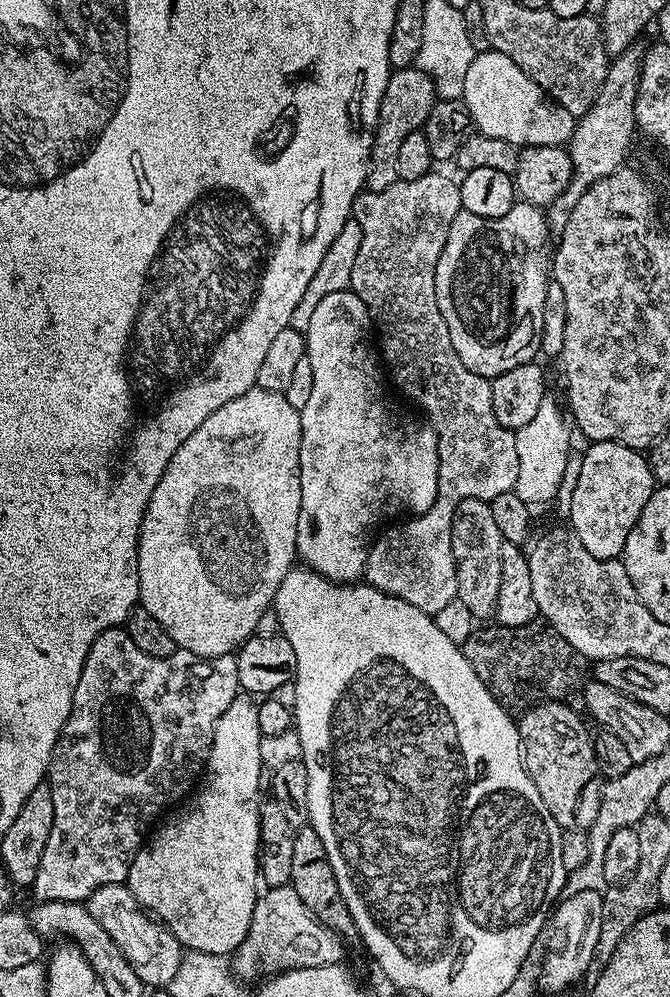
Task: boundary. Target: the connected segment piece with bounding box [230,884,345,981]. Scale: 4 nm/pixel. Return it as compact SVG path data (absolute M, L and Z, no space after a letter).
M283 884L268 888L265 893L265 896L263 893L257 899L250 930L230 960L233 973L241 981L259 981L269 973L279 974L287 972L289 968L317 968L343 961L345 941L337 932L317 920L291 886Z

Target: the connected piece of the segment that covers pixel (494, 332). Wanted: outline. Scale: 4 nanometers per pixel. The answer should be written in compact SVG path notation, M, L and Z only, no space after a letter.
M517 202L512 209L498 218L482 218L478 214L470 214L463 210L450 222L450 234L446 234L446 246L442 246L442 258L438 258L438 266L434 274L434 294L438 302L438 310L442 310L442 318L446 318L446 330L450 330L450 342L454 342L454 354L462 358L462 366L479 376L493 377L506 374L506 370L514 370L514 366L533 363L540 352L540 336L542 330L542 310L546 306L546 290L550 283L550 244L548 248L548 217L535 204Z

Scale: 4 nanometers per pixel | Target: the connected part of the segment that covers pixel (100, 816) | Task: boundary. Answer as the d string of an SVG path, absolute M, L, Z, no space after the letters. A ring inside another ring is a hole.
M123 627L107 628L102 634L98 634L98 638L94 638L84 663L82 678L78 678L78 686L74 690L70 718L66 718L66 726L56 740L52 761L48 764L46 783L51 788L54 798L54 826L50 826L50 838L46 842L46 850L42 850L42 862L38 862L38 874L31 887L31 891L36 892L37 901L49 900L50 902L78 904L87 901L88 896L94 894L94 890L102 886L123 884L127 881L130 866L138 850L144 845L150 829L165 815L169 806L183 801L197 787L208 763L218 718L226 714L226 706L230 706L230 702L234 702L234 698L241 695L241 692L242 689L238 682L238 662L235 655L202 658L198 654L178 650L166 658L154 658L150 654L142 654L142 650L134 646L134 642Z

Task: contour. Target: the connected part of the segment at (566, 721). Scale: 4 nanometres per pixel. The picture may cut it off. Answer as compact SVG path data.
M545 702L523 709L521 716L524 717L519 717L518 720L520 742L524 750L526 770L534 786L538 786L538 794L542 794L542 802L546 802L546 810L554 822L558 822L564 830L587 830L591 828L594 818L598 818L602 777L598 758L594 758L593 733L588 732L584 725L585 717L580 717L574 709L568 707L572 706L564 702Z

